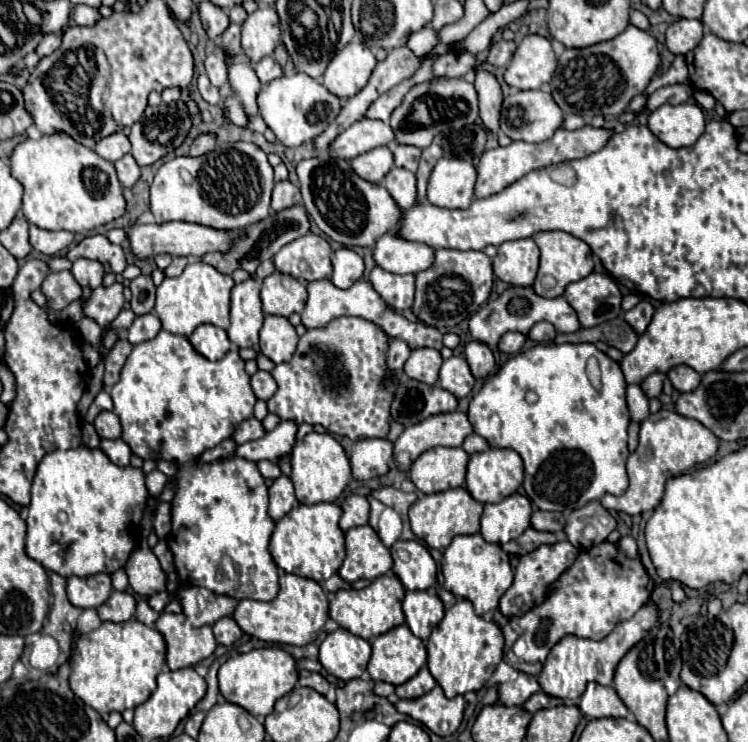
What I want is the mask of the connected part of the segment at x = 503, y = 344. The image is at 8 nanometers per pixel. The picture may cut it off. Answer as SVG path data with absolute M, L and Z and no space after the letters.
M509 331L509 333L505 333L501 339L499 339L499 349L503 351L503 353L509 353L509 355L515 355L521 347L523 347L523 343L525 343L525 335L523 333L517 333L517 331Z

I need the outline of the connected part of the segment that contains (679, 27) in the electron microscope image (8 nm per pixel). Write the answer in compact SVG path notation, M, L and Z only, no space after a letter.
M677 19L667 29L667 47L675 55L685 55L703 39L703 23L699 19Z

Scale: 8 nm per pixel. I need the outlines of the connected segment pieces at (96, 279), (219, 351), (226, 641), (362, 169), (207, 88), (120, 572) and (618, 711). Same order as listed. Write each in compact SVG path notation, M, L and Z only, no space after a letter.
M77 259L71 267L71 273L73 277L77 279L77 283L81 287L91 287L91 289L97 289L101 285L101 279L103 279L103 265L93 261L93 259Z
M199 325L193 331L193 335L189 337L189 341L209 361L221 359L231 349L231 341L227 337L227 331L221 327L215 327L215 325Z
M223 617L219 619L215 625L213 625L213 633L215 633L215 639L217 643L221 645L233 645L241 635L241 627L235 623L233 617Z
M375 147L351 161L355 173L367 181L379 183L393 167L393 153L387 147Z
M201 73L201 75L199 75L197 87L199 87L199 93L201 93L201 97L203 97L207 103L211 103L211 105L217 105L217 103L221 101L221 93L219 93L219 89L211 85L211 81L209 81L209 77L207 77L205 73Z
M117 569L113 575L111 575L111 581L113 581L113 587L117 591L125 591L129 587L129 579L127 579L127 573L125 569Z
M589 683L581 695L579 709L589 717L625 717L627 707L613 687Z

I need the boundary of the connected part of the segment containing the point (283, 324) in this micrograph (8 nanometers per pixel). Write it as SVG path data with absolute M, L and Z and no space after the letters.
M267 315L259 333L259 351L269 357L273 363L285 363L293 357L297 347L295 327L287 317Z

